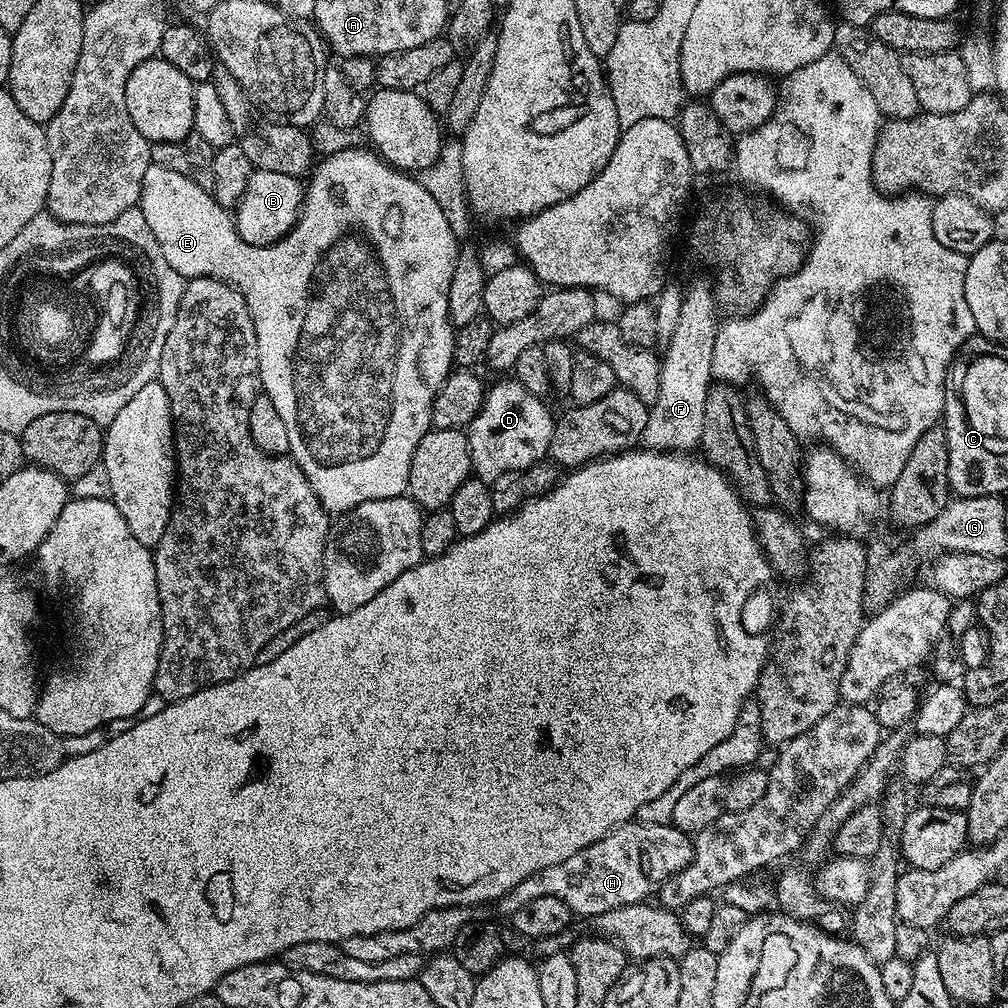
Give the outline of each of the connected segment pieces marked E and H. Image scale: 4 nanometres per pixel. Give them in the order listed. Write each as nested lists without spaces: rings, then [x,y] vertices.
[[[357,146],[325,155],[313,167],[306,184],[300,219],[296,221],[292,231],[275,245],[254,246],[242,242],[242,238],[236,233],[236,222],[229,209],[223,208],[212,197],[209,189],[198,186],[190,182],[190,178],[182,178],[182,174],[174,174],[174,170],[166,170],[157,164],[149,164],[146,170],[138,205],[141,214],[146,218],[146,226],[150,226],[150,234],[154,234],[162,250],[162,258],[166,258],[166,262],[174,266],[174,270],[178,270],[180,276],[209,276],[221,280],[223,284],[232,285],[246,298],[246,306],[254,322],[254,334],[258,338],[260,387],[263,395],[268,396],[270,402],[274,402],[278,415],[282,417],[282,422],[286,426],[290,437],[291,459],[295,460],[296,465],[306,474],[314,494],[318,494],[318,502],[329,514],[343,514],[362,502],[394,498],[407,493],[410,462],[414,458],[414,450],[418,450],[418,442],[422,442],[422,438],[432,428],[432,403],[436,392],[454,368],[452,355],[456,345],[456,334],[448,313],[448,295],[450,278],[454,278],[456,269],[458,241],[449,222],[446,222],[442,208],[434,202],[429,191],[420,185],[419,179],[415,175],[400,171],[399,168],[393,168],[381,160],[375,151],[365,148]]]
[[[633,819],[606,834],[606,838],[598,838],[598,842],[586,846],[586,850],[570,854],[566,862],[546,866],[544,870],[530,874],[530,878],[522,878],[518,886],[498,901],[498,908],[511,914],[534,898],[562,898],[577,917],[591,918],[618,906],[643,904],[651,897],[648,896],[651,892],[653,895],[671,876],[684,871],[692,861],[693,843],[689,833],[678,830],[671,822],[644,824]]]

